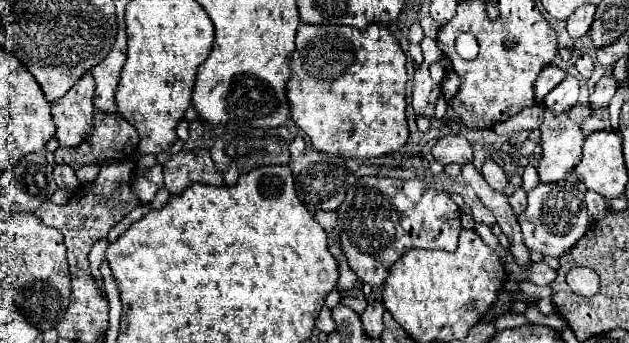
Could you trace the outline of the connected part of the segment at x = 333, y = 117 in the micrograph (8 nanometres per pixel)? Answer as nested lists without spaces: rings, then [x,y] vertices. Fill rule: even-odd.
[[[300,25],[298,35],[296,35],[296,51],[292,57],[292,79],[286,85],[288,91],[288,101],[290,101],[290,113],[292,121],[310,137],[312,145],[318,151],[330,153],[330,155],[342,155],[342,157],[356,157],[356,159],[366,159],[366,157],[382,157],[388,153],[396,153],[408,139],[408,123],[406,123],[406,55],[400,49],[398,41],[394,35],[380,25],[368,25],[366,29],[352,29],[352,27],[338,27],[338,25]]]

